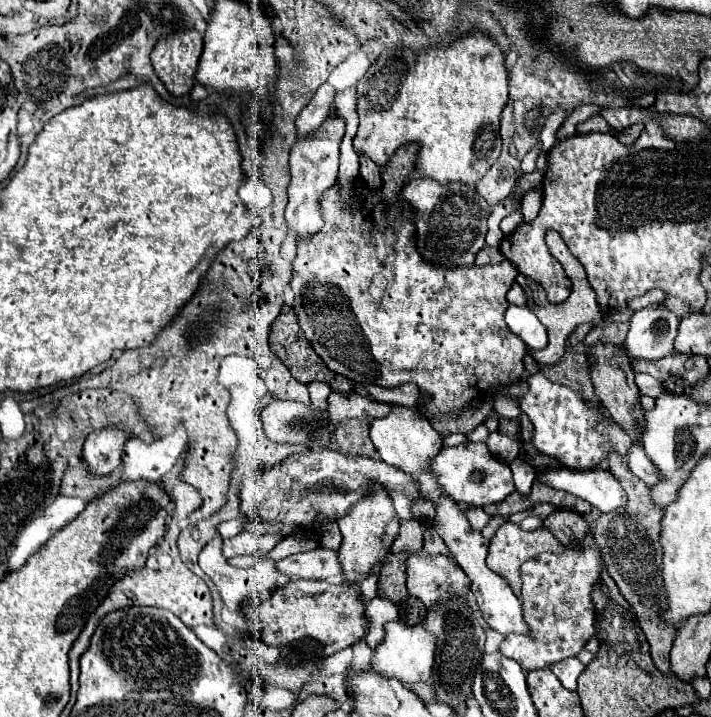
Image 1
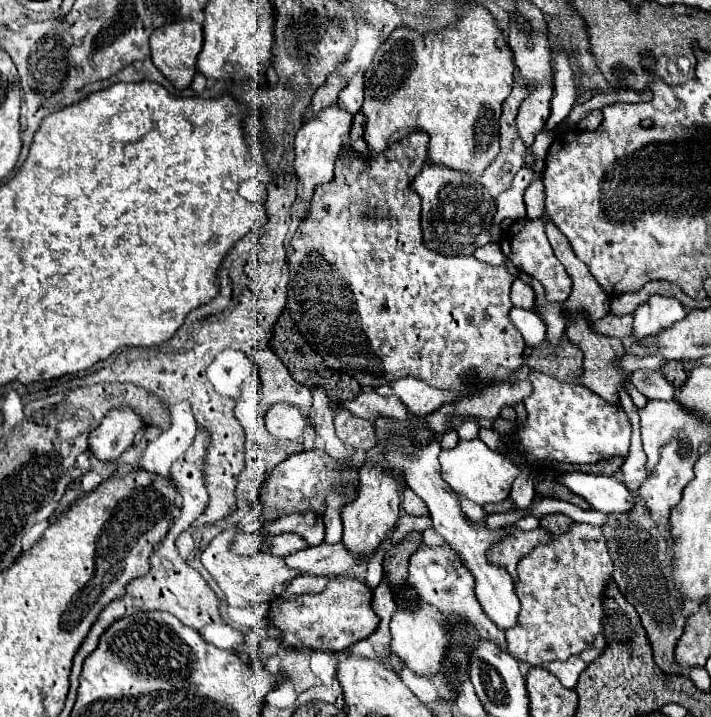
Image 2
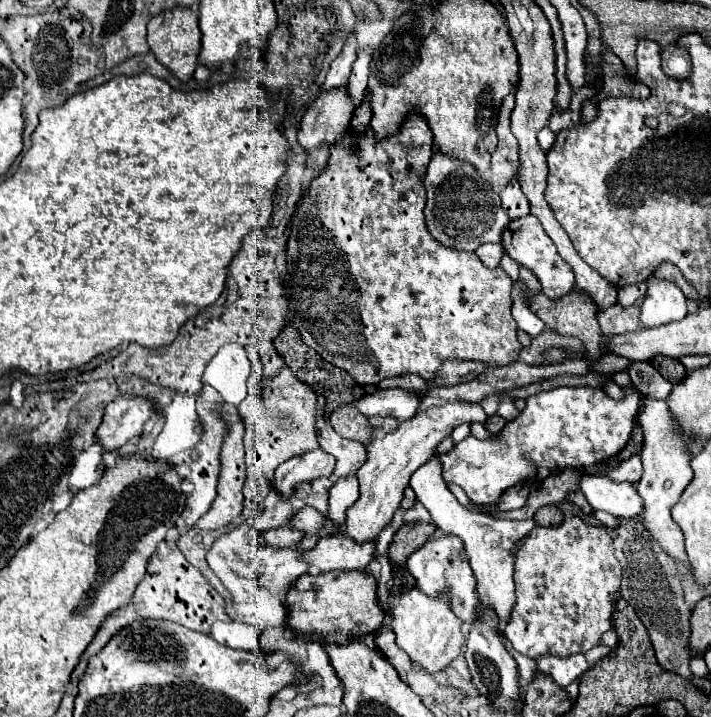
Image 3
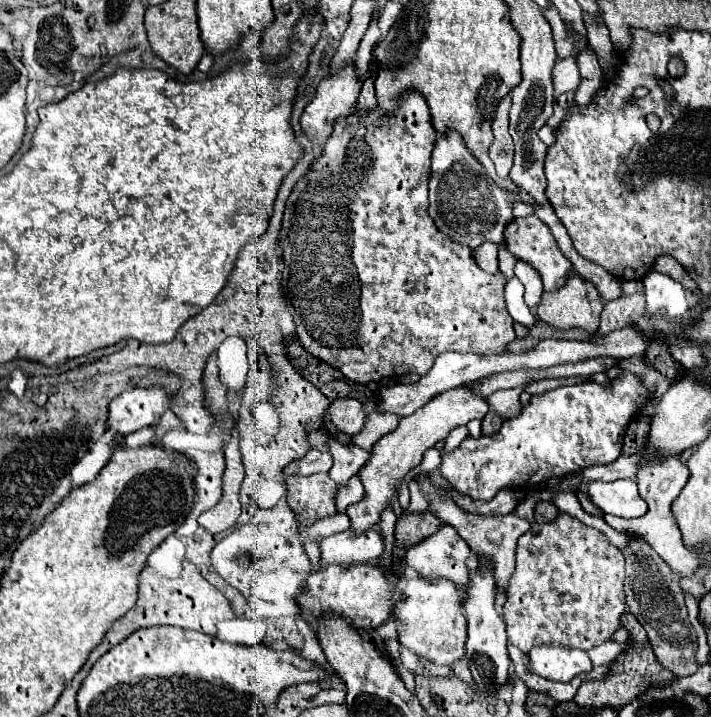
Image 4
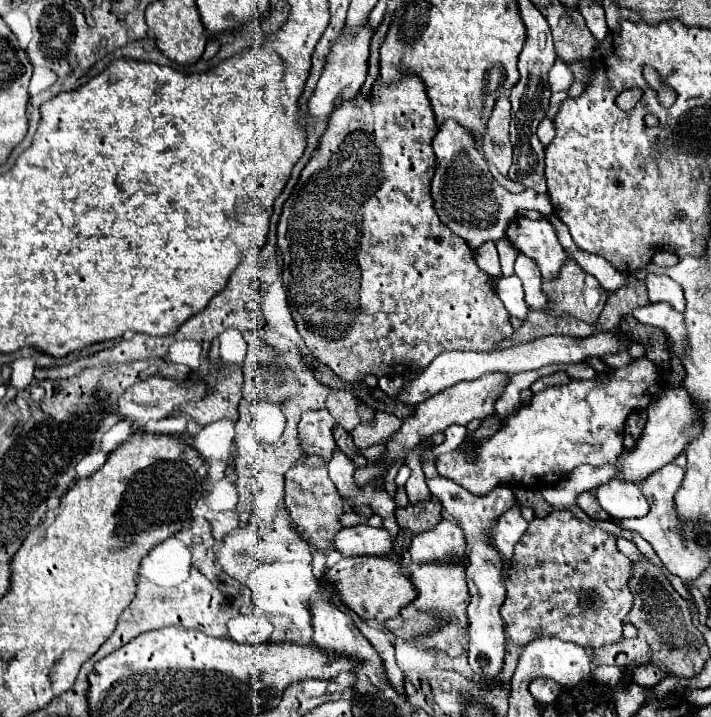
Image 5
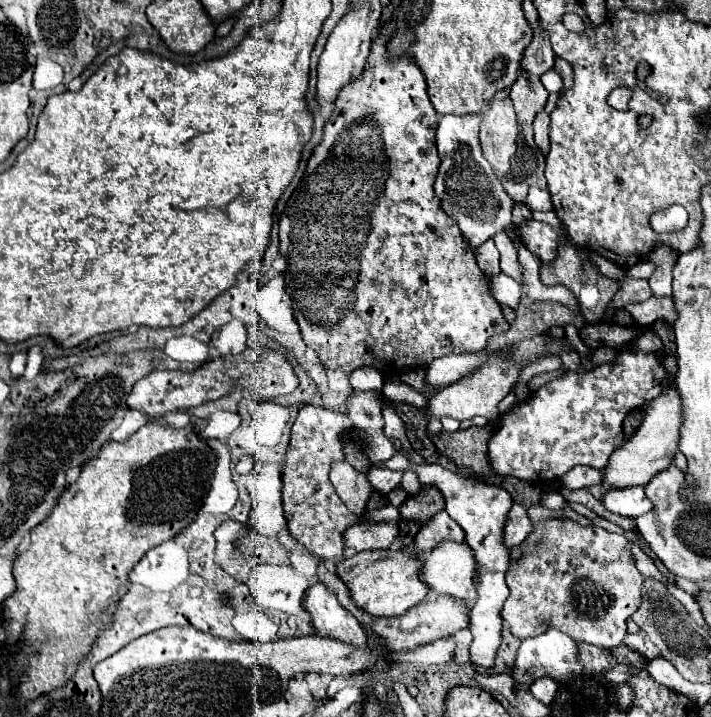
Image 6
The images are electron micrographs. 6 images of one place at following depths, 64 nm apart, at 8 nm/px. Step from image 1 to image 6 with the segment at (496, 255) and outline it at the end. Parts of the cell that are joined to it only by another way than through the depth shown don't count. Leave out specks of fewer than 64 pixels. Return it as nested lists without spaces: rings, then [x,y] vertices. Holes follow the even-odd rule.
[[[488,239],[476,250],[476,262],[484,274],[498,276],[500,274],[500,254],[496,252],[496,246],[492,239]]]

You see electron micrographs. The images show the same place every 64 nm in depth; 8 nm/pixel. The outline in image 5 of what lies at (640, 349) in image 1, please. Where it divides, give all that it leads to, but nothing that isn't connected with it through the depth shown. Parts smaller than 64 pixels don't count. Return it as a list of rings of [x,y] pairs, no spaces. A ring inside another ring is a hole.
[[[648,274],[646,276],[646,288],[648,288],[648,298],[650,302],[668,302],[676,312],[686,310],[686,300],[684,292],[678,282],[674,282],[670,276],[660,276],[660,274]]]

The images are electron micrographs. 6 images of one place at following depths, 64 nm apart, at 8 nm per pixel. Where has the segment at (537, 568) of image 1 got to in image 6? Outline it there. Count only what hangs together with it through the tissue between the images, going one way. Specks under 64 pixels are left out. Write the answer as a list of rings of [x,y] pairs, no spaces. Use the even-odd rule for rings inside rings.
[[[570,518],[534,522],[530,536],[526,536],[526,540],[512,552],[510,568],[506,572],[510,596],[500,616],[510,632],[516,638],[526,640],[546,632],[546,628],[558,628],[576,642],[594,644],[604,650],[620,646],[626,636],[626,620],[640,606],[640,584],[644,580],[634,566],[634,558],[626,550],[626,542],[628,538],[622,534],[612,534],[596,524],[582,526]]]

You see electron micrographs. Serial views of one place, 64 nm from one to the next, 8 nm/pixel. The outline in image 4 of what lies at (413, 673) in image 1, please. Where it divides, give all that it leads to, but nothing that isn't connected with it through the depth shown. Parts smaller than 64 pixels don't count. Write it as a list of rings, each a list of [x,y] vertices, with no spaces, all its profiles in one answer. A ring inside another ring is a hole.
[[[406,566],[404,576],[398,582],[398,588],[402,588],[402,600],[394,606],[394,618],[398,622],[398,640],[402,646],[412,650],[416,656],[430,660],[436,666],[452,664],[464,656],[464,644],[466,644],[466,618],[460,606],[460,596],[456,592],[456,586],[450,580],[438,580],[434,584],[426,582],[420,574],[416,574],[410,566]]]

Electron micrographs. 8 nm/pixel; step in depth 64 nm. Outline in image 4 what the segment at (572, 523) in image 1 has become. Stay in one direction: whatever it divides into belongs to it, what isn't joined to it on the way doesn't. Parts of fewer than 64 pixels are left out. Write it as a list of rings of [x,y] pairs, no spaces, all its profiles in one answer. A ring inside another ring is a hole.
[[[538,502],[536,504],[536,522],[538,524],[542,524],[542,522],[546,524],[550,520],[556,520],[558,514],[560,514],[560,510],[552,502]]]

